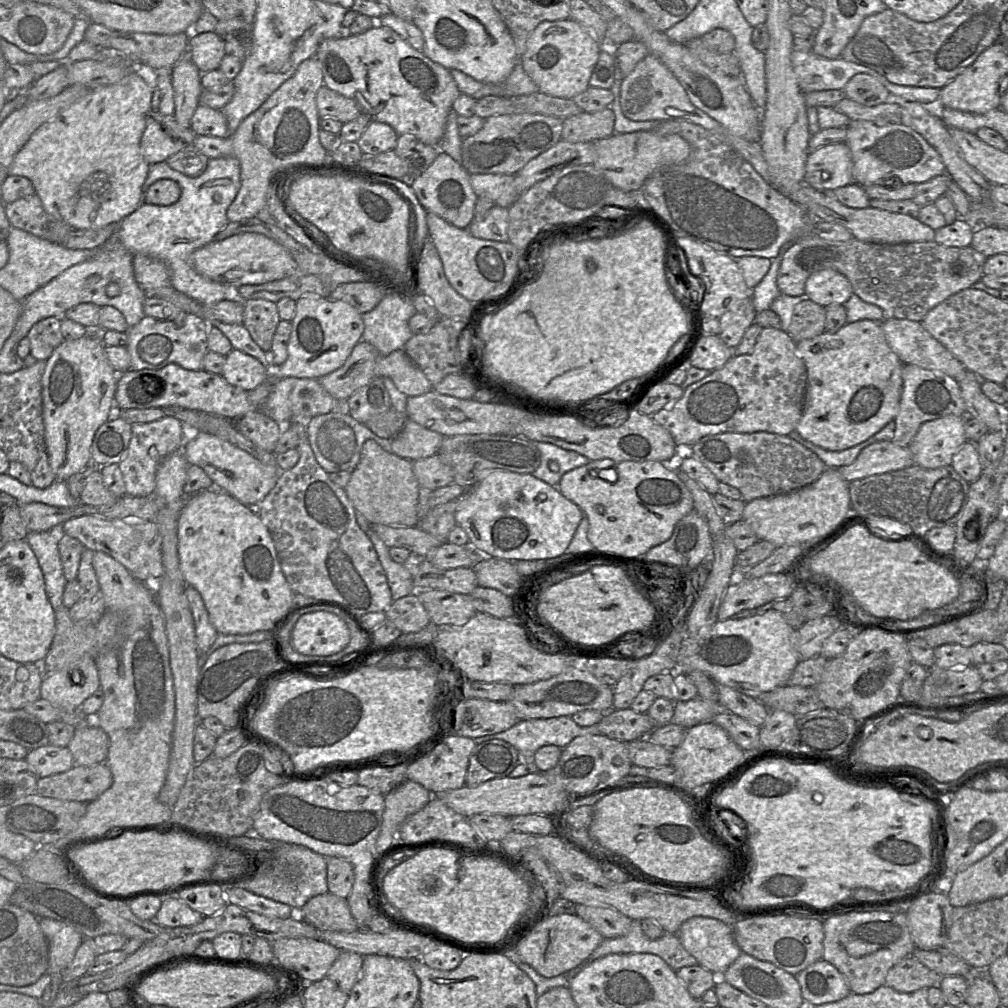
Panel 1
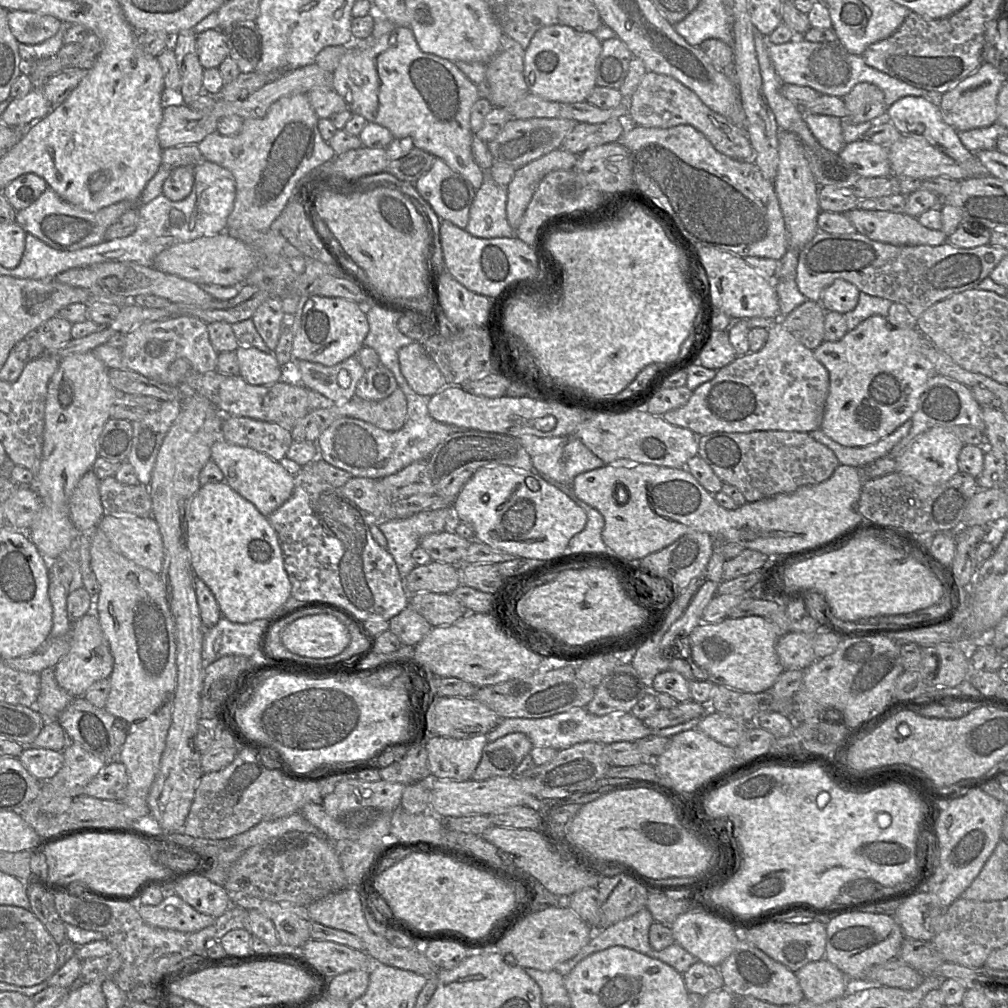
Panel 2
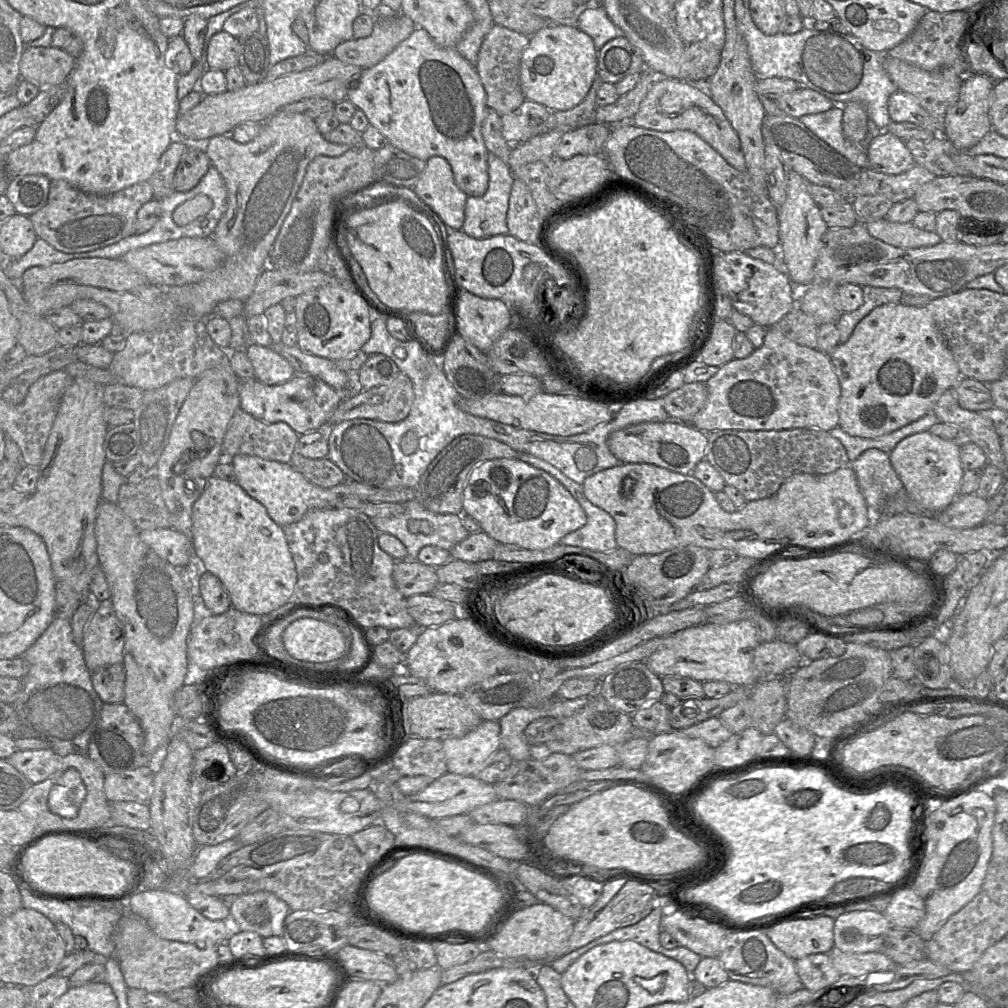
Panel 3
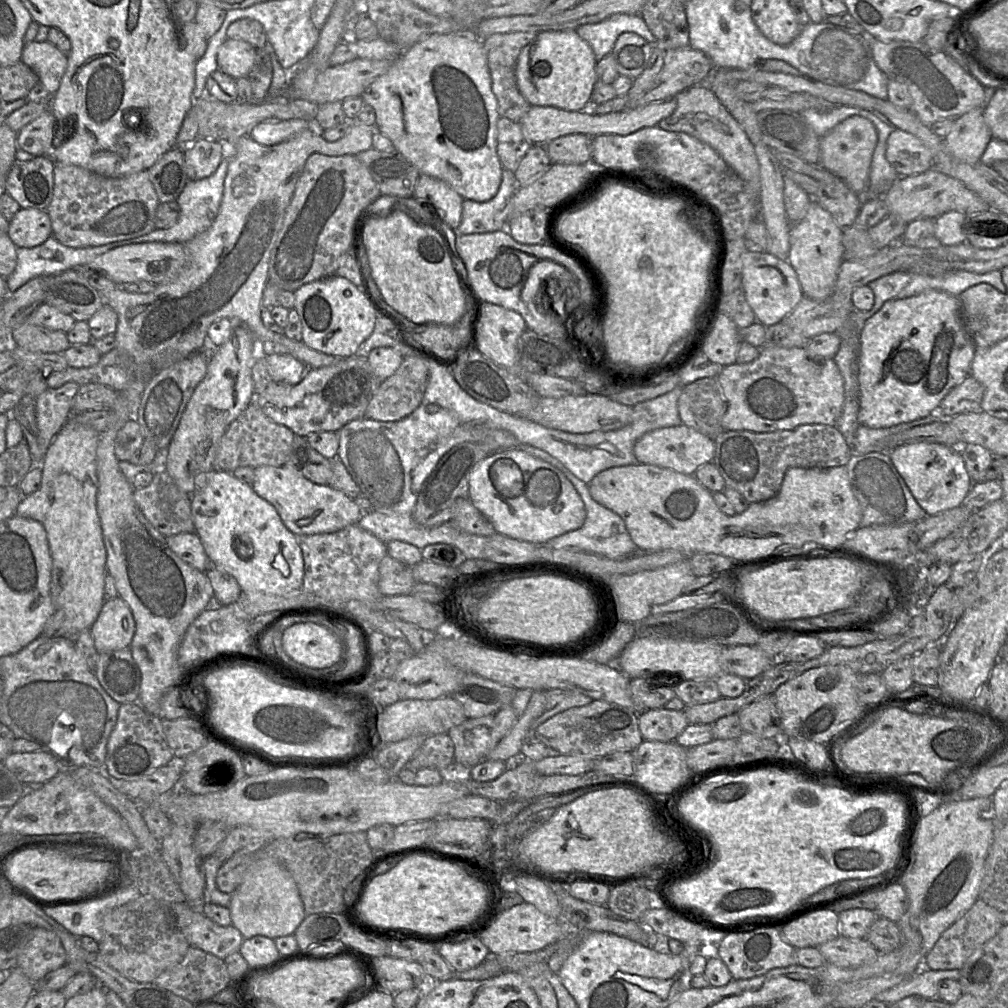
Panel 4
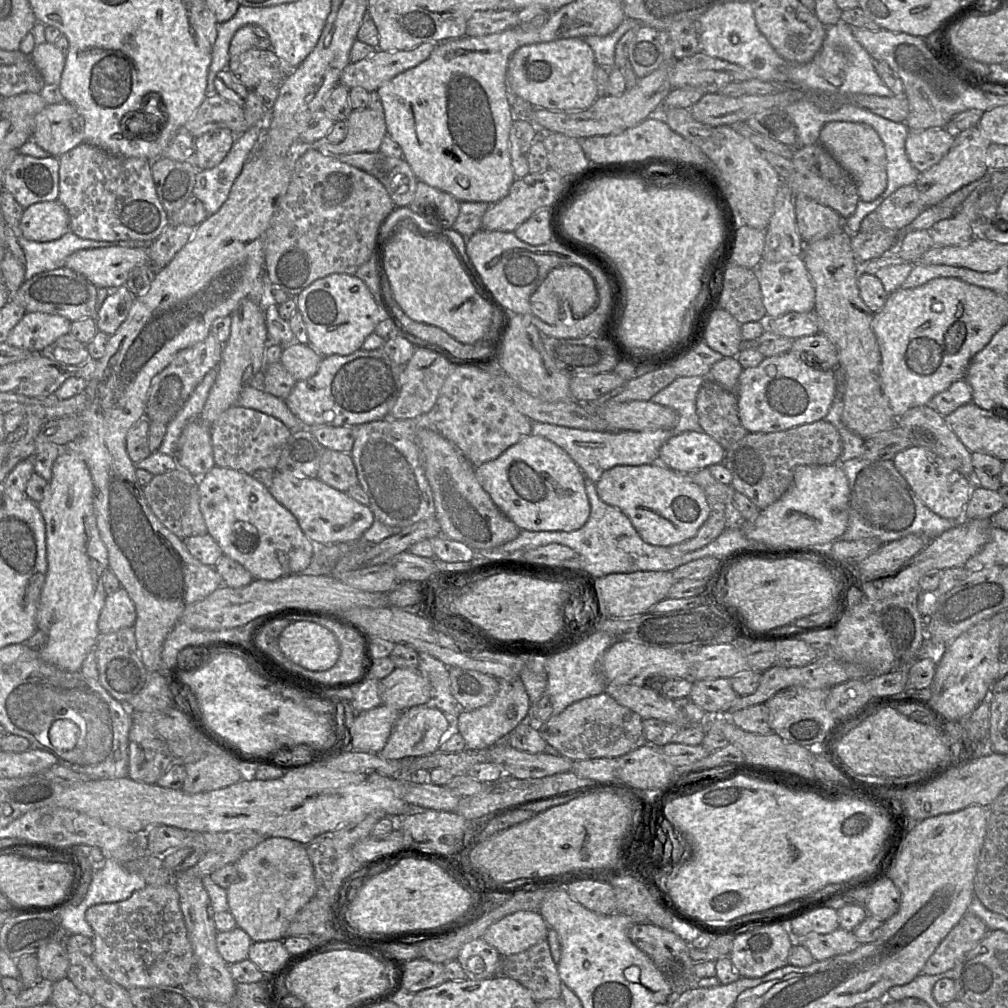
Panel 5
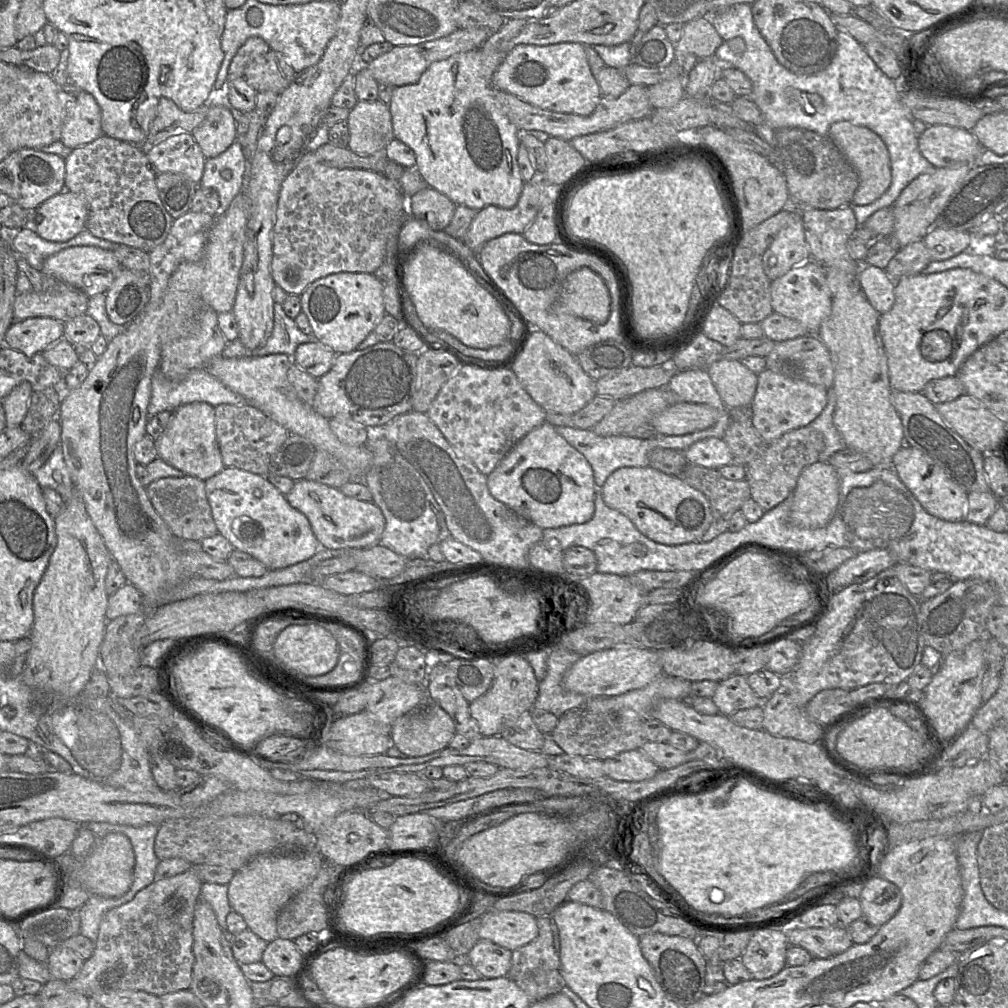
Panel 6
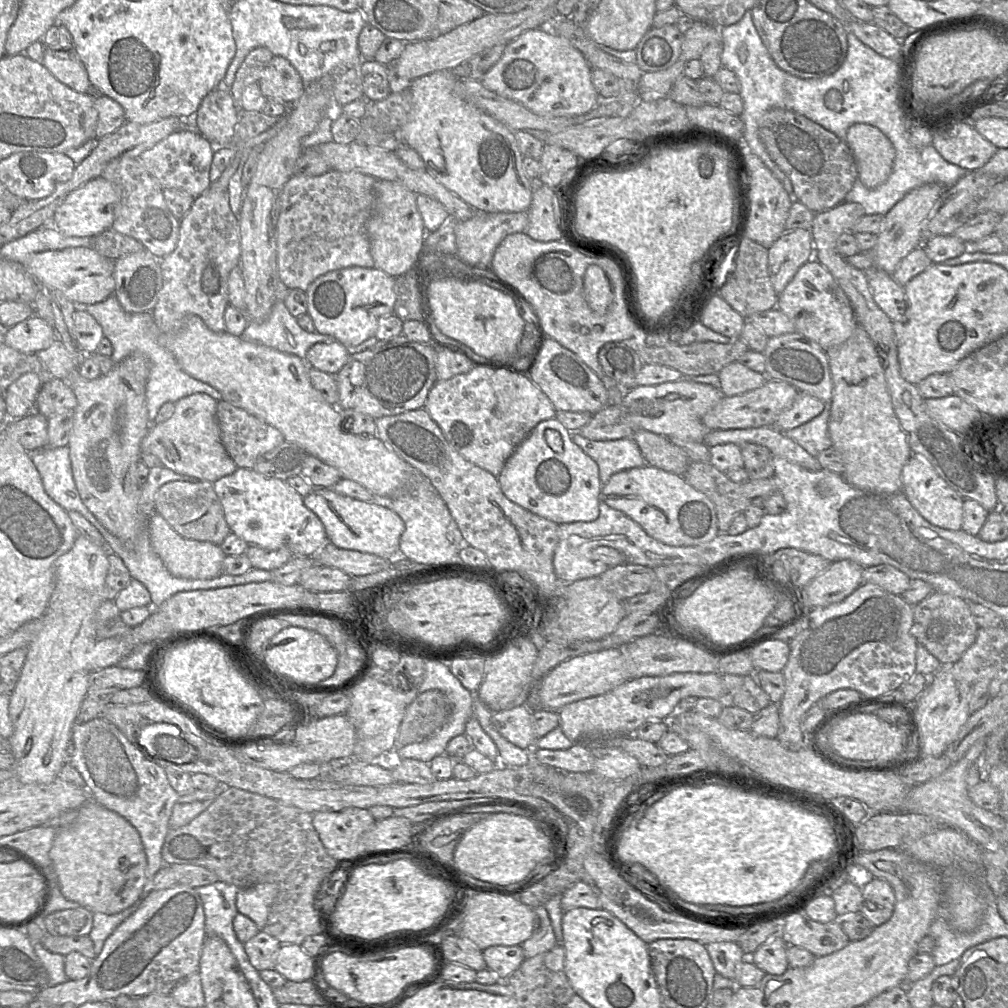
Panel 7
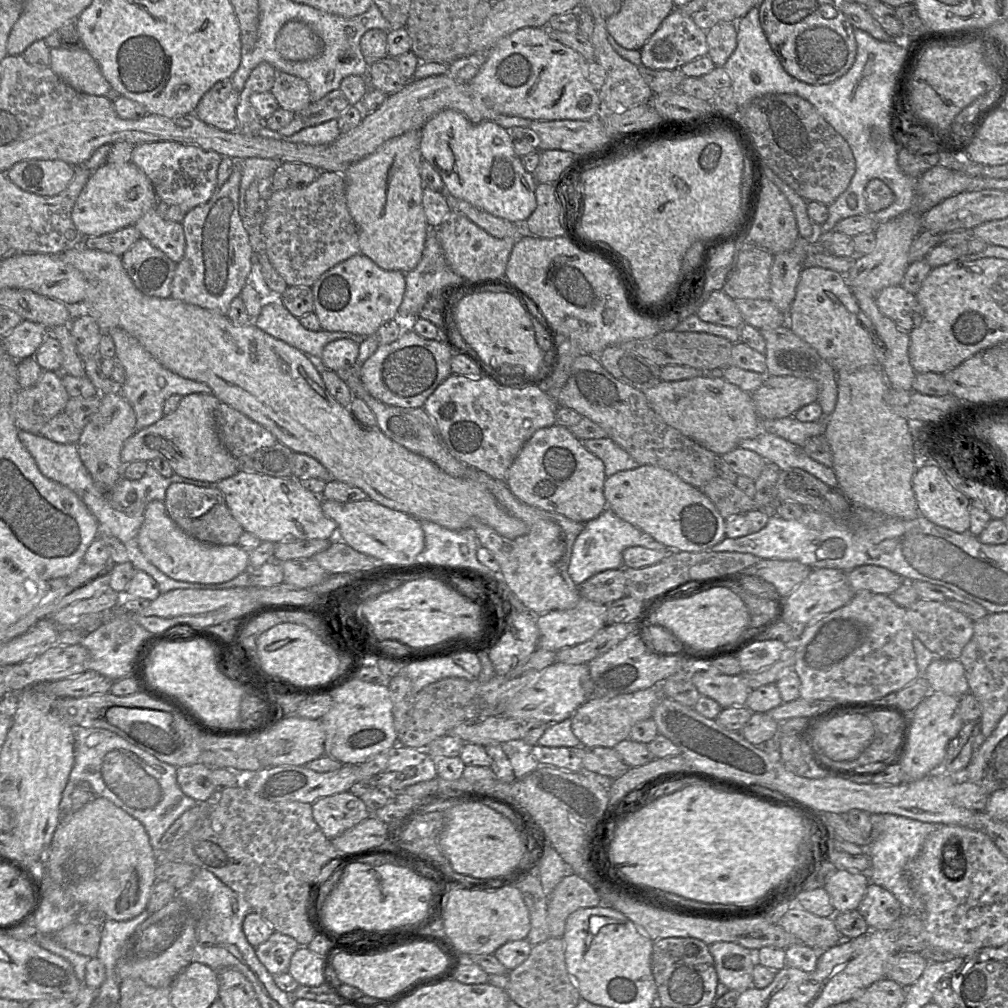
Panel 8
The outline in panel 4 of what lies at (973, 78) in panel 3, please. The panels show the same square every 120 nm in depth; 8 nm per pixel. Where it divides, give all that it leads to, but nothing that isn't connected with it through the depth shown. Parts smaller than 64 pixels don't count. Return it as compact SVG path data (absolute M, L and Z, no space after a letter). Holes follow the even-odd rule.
M984 107L974 108L955 118L951 131L943 139L946 150L959 161L968 164L980 162L992 138L983 110Z

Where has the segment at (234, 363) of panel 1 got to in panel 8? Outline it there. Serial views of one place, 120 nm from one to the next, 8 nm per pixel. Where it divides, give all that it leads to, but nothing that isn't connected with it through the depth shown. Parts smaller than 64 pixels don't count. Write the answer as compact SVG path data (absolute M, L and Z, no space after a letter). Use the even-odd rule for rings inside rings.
M350 339L329 342L323 349L318 365L332 371L349 368L357 361L359 344Z

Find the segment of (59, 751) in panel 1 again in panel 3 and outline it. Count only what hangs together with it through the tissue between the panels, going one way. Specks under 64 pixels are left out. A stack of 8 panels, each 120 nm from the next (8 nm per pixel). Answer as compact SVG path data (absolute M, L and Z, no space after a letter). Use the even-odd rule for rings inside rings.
M46 748L40 750L16 750L6 760L32 784L38 784L59 769L62 758L53 750Z

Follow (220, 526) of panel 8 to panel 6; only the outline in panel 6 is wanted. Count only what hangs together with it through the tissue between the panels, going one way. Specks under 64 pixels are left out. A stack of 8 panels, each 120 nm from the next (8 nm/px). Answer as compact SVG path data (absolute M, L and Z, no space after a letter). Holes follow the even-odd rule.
M194 476L166 477L145 487L155 511L178 539L201 541L218 534L205 492L205 481Z

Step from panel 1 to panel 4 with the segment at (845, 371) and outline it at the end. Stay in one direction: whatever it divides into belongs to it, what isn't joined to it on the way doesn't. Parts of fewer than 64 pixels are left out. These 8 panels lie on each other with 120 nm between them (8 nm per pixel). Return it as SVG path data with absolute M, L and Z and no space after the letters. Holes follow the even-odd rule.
M927 290L907 298L893 298L868 318L859 335L857 380L860 425L887 428L924 418L939 409L945 395L970 374L976 346L967 332L960 313L958 296L941 290Z

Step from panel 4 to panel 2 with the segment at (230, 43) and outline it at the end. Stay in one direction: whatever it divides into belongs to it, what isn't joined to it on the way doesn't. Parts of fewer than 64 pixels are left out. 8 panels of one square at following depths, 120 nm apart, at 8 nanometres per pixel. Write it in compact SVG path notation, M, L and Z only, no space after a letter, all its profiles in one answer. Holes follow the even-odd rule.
M210 29L196 35L197 54L204 70L218 68L229 57L225 34L220 29Z

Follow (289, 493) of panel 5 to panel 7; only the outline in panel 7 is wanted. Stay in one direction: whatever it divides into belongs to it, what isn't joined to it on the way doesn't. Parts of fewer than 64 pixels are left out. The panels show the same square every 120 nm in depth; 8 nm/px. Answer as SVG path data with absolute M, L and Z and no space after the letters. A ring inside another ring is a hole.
M315 488L303 498L303 502L322 521L329 541L335 546L385 558L401 556L399 543L405 523L395 511L386 507L383 501L361 501L330 488Z

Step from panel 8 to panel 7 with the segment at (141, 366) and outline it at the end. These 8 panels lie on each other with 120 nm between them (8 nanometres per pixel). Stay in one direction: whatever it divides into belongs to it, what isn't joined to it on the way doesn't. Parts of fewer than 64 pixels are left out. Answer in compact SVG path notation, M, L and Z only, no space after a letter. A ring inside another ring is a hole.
M114 295L87 305L86 311L101 325L104 336L110 340L113 348L111 359L115 364L133 353L141 353L148 360L150 373L146 383L146 405L150 423L153 424L160 407L166 402L176 403L195 393L205 393L218 402L222 400L222 395L216 388L187 374L174 355L159 343L159 335L162 332L154 322L151 312L126 312Z

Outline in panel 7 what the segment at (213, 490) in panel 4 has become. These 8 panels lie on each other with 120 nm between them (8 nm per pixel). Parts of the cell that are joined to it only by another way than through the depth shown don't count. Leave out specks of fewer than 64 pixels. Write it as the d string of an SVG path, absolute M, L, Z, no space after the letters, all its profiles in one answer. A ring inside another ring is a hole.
M238 467L235 472L213 483L213 488L223 507L225 520L231 530L249 546L265 549L287 547L294 556L314 557L323 545L331 543L319 517L303 502L303 496L296 492L285 480L265 476L253 469Z

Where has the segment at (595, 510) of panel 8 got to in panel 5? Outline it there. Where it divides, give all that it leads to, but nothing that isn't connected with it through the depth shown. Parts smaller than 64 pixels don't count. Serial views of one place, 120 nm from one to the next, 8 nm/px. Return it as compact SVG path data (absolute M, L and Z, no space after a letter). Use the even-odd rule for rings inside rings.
M541 436L522 438L496 459L475 467L475 475L499 510L520 530L571 532L589 518L585 474L562 448Z

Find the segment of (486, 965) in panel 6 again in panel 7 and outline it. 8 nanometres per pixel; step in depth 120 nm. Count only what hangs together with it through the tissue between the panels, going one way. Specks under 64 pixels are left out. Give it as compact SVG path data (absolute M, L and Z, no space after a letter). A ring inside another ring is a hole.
M520 945L490 946L482 954L487 969L496 972L501 980L507 979L525 959Z

